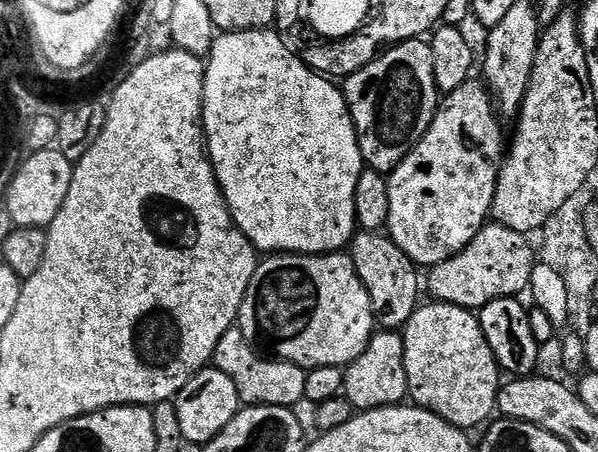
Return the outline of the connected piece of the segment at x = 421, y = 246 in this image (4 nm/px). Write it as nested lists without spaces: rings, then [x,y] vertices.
[[[469,81],[461,85],[461,89],[446,92],[425,137],[421,137],[419,144],[399,162],[397,169],[390,172],[387,180],[391,195],[391,240],[423,269],[449,261],[449,257],[466,249],[488,222],[495,205],[499,173],[505,162],[505,139],[503,143],[503,127],[499,124],[497,104],[490,90],[482,82],[475,82]]]

